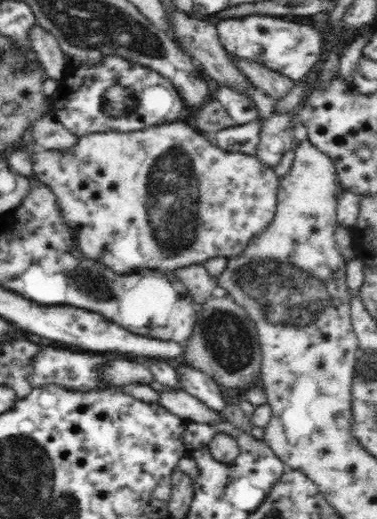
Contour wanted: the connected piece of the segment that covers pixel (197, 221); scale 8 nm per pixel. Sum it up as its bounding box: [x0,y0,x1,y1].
[30,119,280,276]

